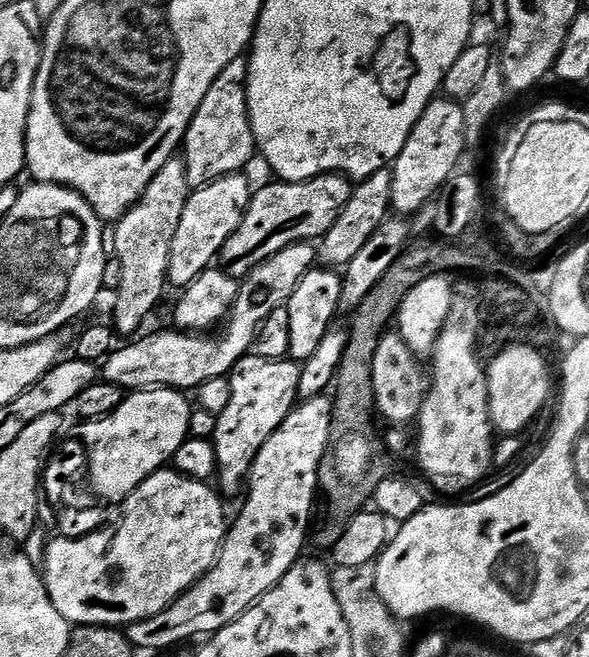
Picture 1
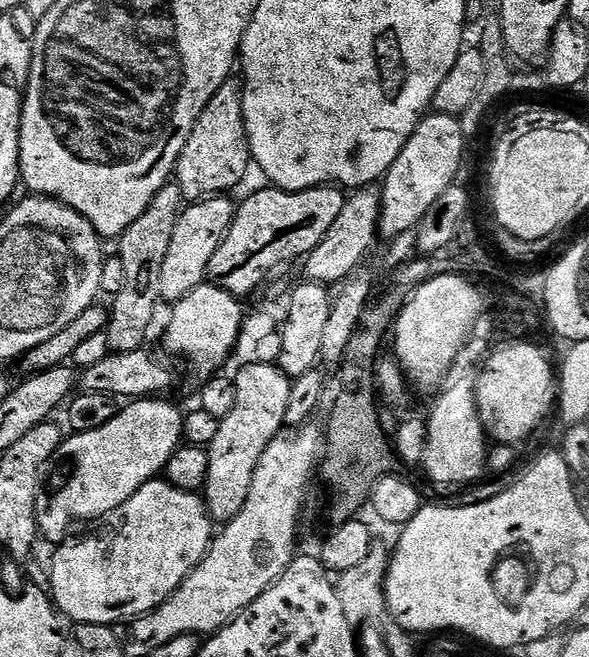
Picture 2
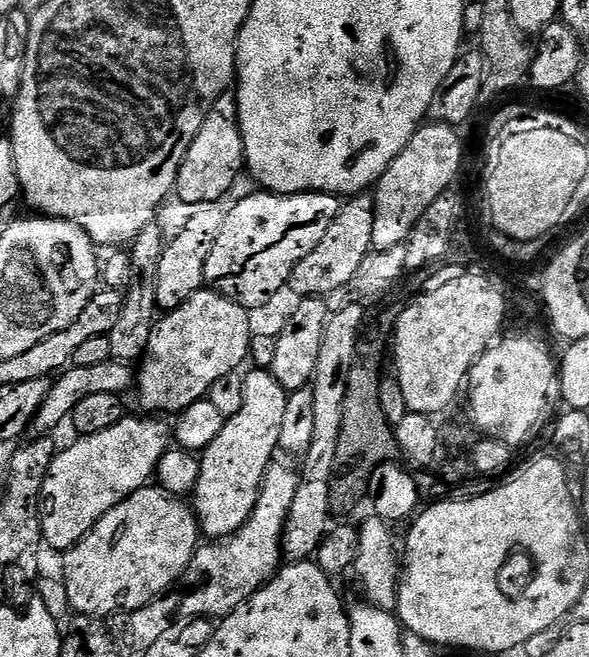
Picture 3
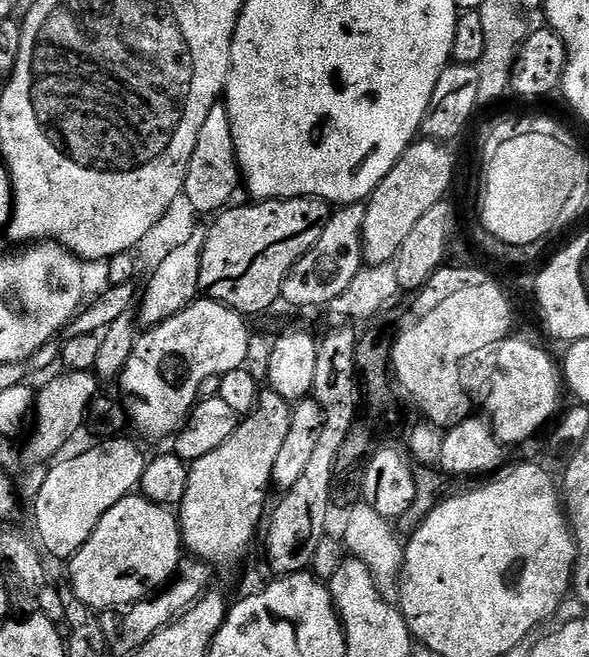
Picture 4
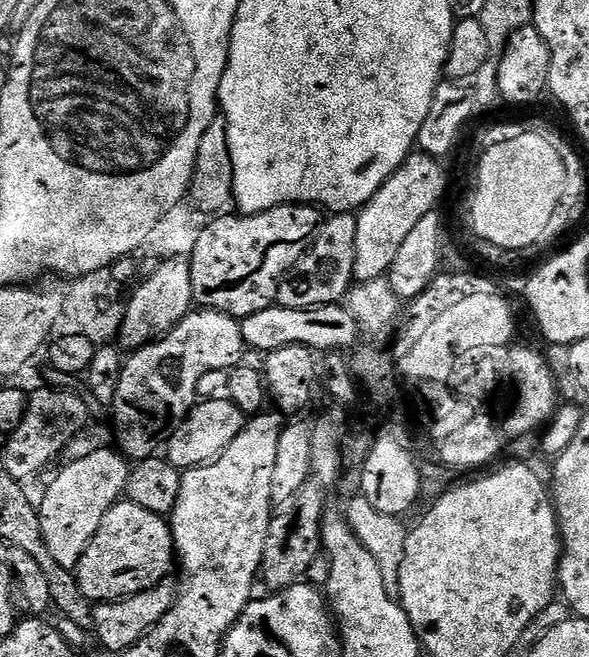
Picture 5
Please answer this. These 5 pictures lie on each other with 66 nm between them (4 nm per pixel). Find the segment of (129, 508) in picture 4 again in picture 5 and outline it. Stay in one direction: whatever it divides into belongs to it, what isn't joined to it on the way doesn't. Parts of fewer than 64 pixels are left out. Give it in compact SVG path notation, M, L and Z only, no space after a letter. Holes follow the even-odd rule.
M124 498L102 518L98 534L86 546L74 571L82 594L93 602L103 602L124 600L150 590L158 582L169 579L171 568L174 568L174 545L169 521Z

